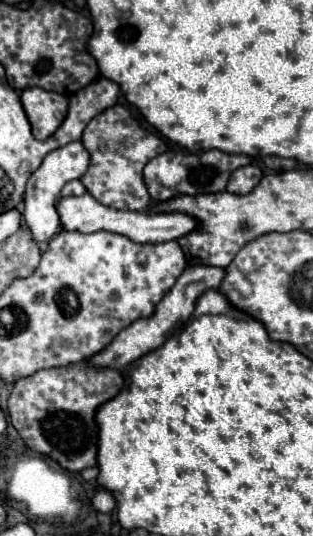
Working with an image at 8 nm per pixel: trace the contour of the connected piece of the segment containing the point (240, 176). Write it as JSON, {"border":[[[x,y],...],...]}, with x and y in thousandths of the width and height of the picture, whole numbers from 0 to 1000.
{"border":[[[783,308],[783,312],[764,312],[757,319],[744,319],[732,341],[725,341],[725,356],[732,360],[796,360],[821,341],[827,334],[840,330],[834,315],[815,312],[815,308]]]}

